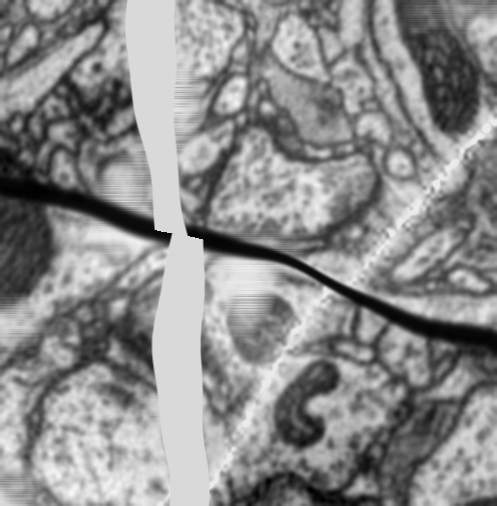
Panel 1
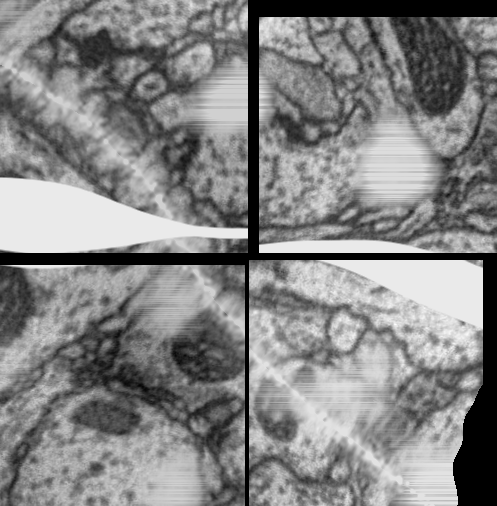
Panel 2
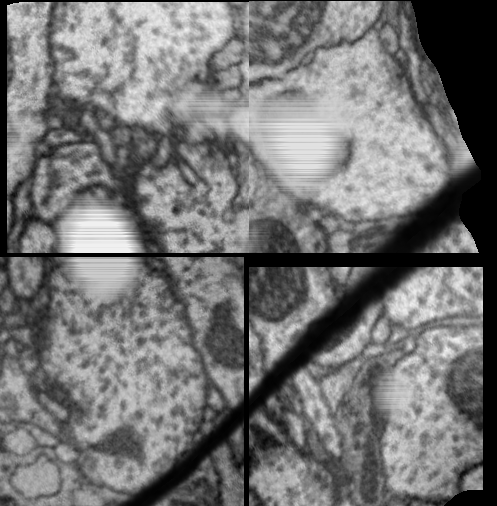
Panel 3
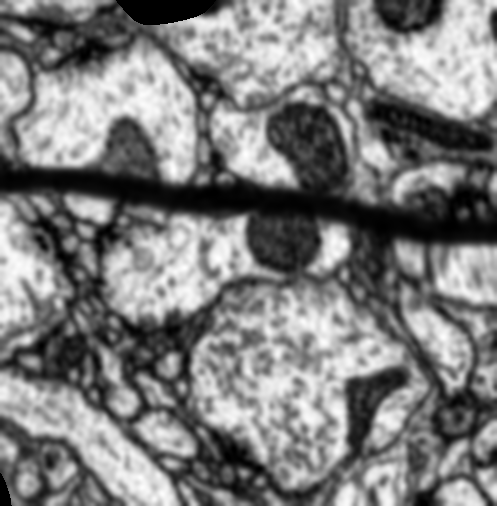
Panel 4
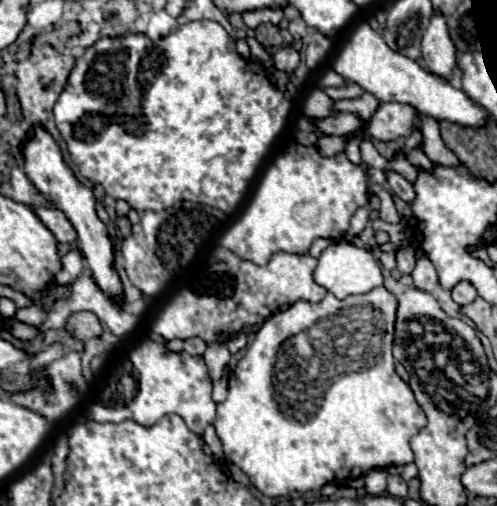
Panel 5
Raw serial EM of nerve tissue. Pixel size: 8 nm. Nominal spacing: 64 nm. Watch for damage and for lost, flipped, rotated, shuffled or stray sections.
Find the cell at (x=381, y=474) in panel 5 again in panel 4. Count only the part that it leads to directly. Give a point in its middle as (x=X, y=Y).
(x=60, y=37)

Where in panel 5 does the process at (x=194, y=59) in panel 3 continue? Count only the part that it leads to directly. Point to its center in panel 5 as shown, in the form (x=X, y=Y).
(x=453, y=208)

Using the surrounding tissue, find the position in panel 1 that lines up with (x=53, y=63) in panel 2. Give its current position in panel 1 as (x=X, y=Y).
(x=61, y=112)

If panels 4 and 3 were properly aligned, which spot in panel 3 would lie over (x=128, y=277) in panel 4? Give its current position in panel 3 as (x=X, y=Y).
(x=183, y=176)

